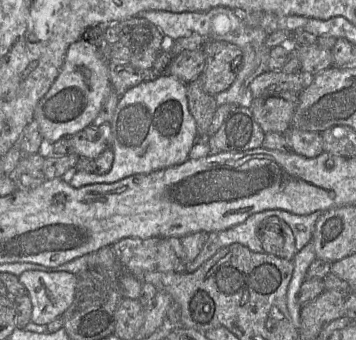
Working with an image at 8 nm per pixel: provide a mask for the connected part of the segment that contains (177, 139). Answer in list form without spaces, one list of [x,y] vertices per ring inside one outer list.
[[[172,75],[158,76],[152,81],[142,82],[120,96],[113,117],[109,122],[112,130],[114,160],[110,171],[103,175],[93,172],[73,171],[64,180],[74,188],[89,184],[114,183],[135,174],[147,174],[164,168],[180,165],[188,160],[188,154],[198,134],[196,122],[188,108],[187,85]]]

